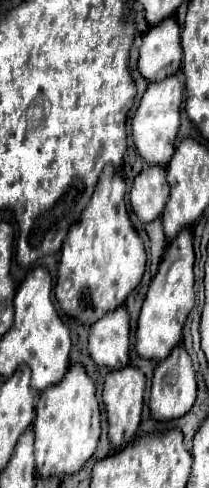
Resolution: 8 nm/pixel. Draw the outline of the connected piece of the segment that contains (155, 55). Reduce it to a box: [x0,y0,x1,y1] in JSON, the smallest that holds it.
[138,17,180,81]

